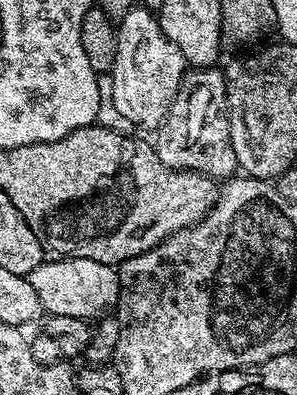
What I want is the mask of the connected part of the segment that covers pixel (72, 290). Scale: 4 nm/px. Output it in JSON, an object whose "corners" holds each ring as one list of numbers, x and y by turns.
{"corners":[[71,258,70,260,54,260,43,262,33,270,29,277,33,290,37,290,37,296,44,313,56,316,57,314,69,314,69,318,81,318,88,322,94,321,94,316,102,314,106,308,114,309,119,298,119,274,112,265,102,264,89,258]]}

